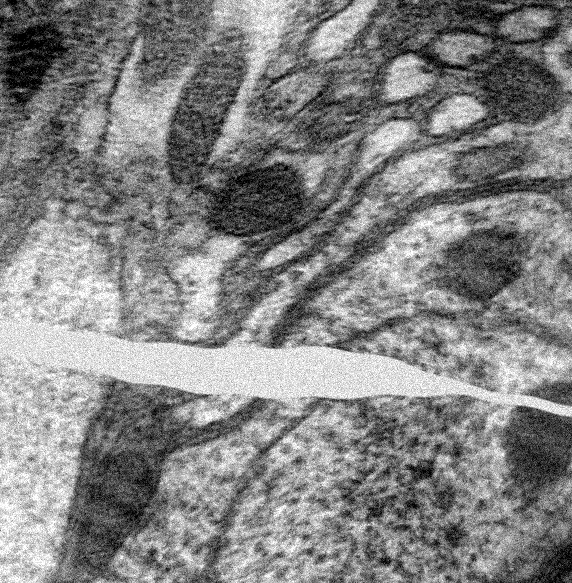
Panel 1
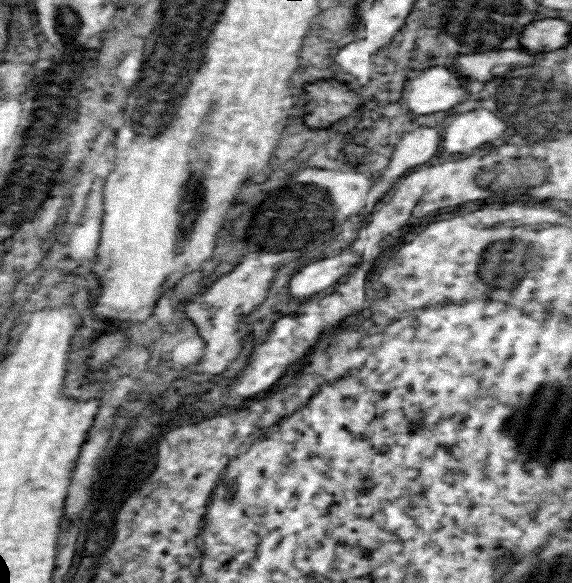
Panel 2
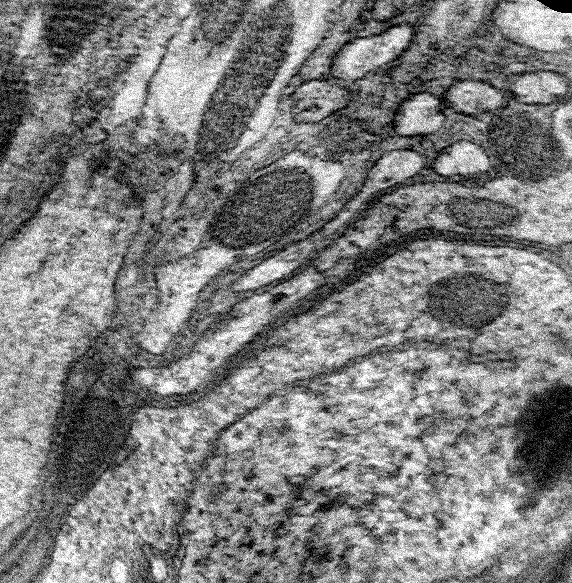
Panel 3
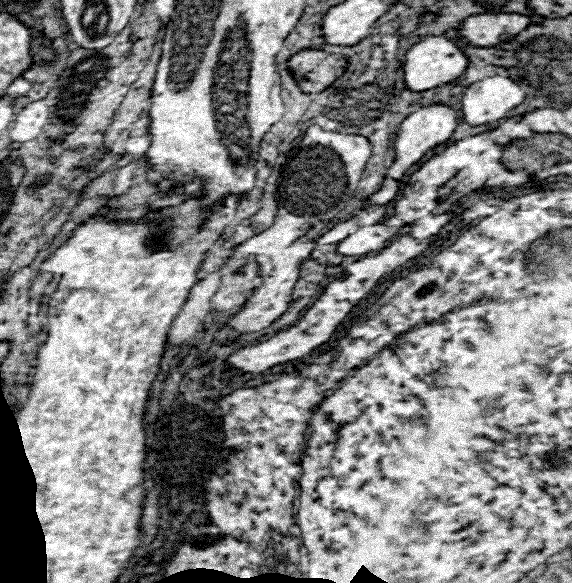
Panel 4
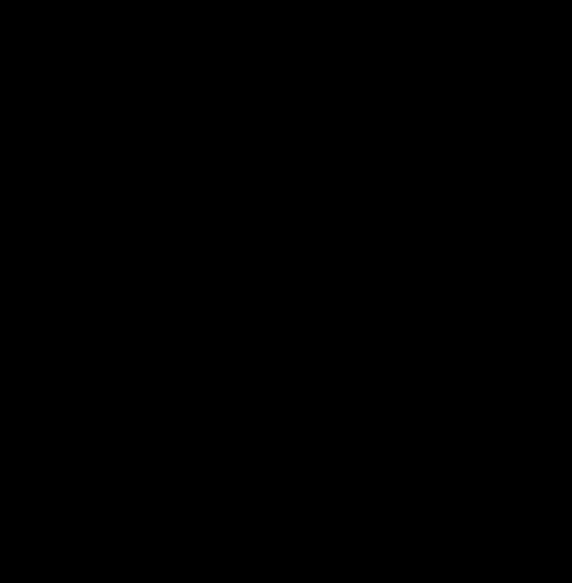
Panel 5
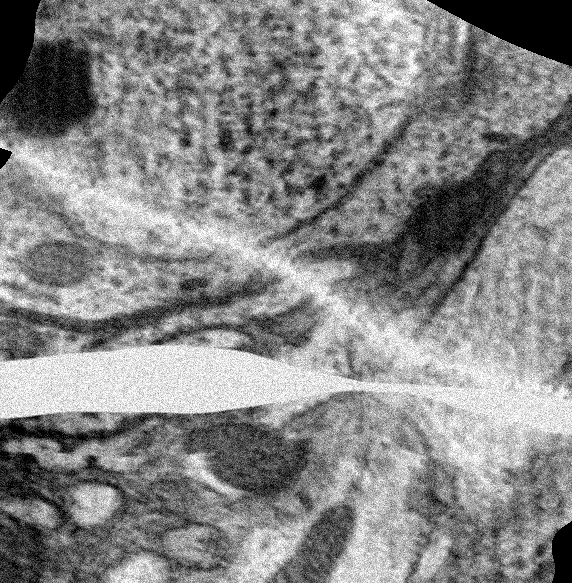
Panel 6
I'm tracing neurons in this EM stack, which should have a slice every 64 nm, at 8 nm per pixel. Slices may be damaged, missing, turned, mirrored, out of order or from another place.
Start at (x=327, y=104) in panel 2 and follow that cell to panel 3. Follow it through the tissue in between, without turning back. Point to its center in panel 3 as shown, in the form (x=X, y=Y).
(x=313, y=102)

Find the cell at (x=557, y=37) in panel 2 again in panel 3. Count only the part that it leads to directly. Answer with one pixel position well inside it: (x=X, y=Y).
(x=543, y=88)

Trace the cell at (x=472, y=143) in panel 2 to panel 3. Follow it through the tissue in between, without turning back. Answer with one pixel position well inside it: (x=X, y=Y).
(x=465, y=158)

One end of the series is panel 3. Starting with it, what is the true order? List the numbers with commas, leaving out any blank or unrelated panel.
3, 1, 4, 6, 2

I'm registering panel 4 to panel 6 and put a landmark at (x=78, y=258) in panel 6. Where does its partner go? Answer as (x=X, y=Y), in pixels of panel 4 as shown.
(x=550, y=266)

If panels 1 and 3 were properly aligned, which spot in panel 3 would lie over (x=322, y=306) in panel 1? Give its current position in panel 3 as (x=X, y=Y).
(x=294, y=337)

